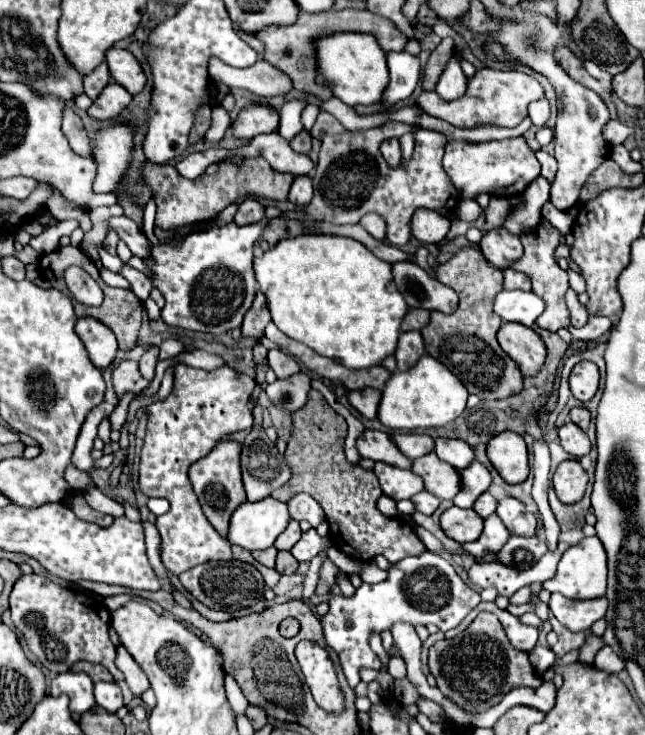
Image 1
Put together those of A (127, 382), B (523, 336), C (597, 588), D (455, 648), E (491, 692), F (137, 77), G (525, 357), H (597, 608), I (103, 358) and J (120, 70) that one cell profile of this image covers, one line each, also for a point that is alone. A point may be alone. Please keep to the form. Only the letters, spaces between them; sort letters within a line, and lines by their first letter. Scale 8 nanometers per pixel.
A
B G
C
D E
F J
H
I

